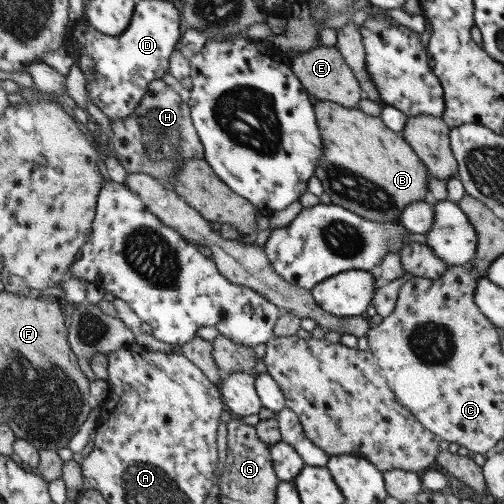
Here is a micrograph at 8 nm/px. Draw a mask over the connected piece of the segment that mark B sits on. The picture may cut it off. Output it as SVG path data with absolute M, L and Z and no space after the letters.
M315 101L315 120L323 132L323 160L314 177L321 180L331 204L364 220L388 222L398 219L407 204L427 200L427 168L403 137L389 130L379 117L332 103Z

